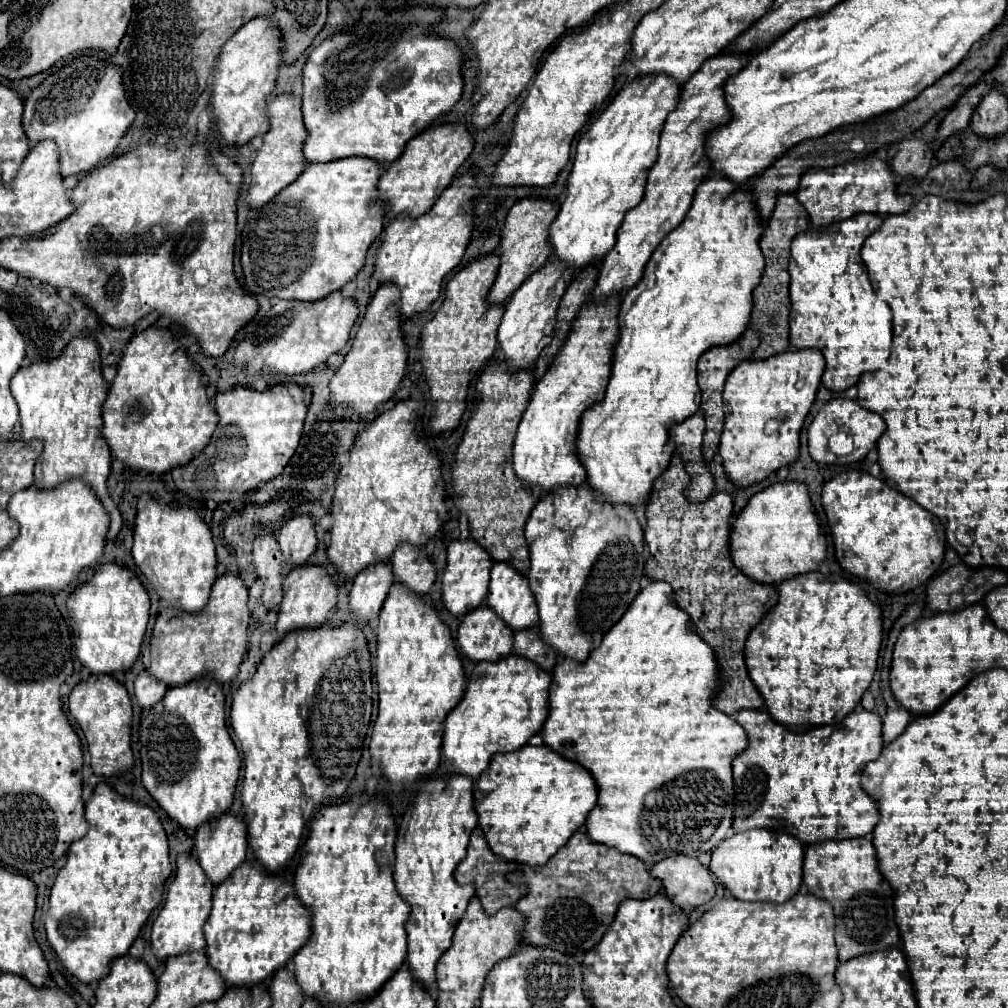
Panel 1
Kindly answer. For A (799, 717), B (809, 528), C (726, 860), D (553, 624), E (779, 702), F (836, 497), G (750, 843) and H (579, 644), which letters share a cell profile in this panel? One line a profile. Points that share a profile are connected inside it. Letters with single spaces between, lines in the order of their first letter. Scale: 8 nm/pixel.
A E
B
C G
D H
F

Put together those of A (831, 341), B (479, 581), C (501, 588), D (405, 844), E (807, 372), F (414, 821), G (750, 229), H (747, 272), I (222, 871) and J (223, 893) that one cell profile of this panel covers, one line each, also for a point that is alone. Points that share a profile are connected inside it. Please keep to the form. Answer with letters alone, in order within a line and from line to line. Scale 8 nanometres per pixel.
A
B
C
D F
E
G H
I
J

